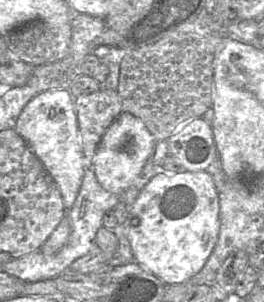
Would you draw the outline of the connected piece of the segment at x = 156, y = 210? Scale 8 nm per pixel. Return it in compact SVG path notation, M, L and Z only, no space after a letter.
M207 171L158 172L144 186L131 205L128 237L134 260L166 285L190 283L212 254L220 231L219 193Z

